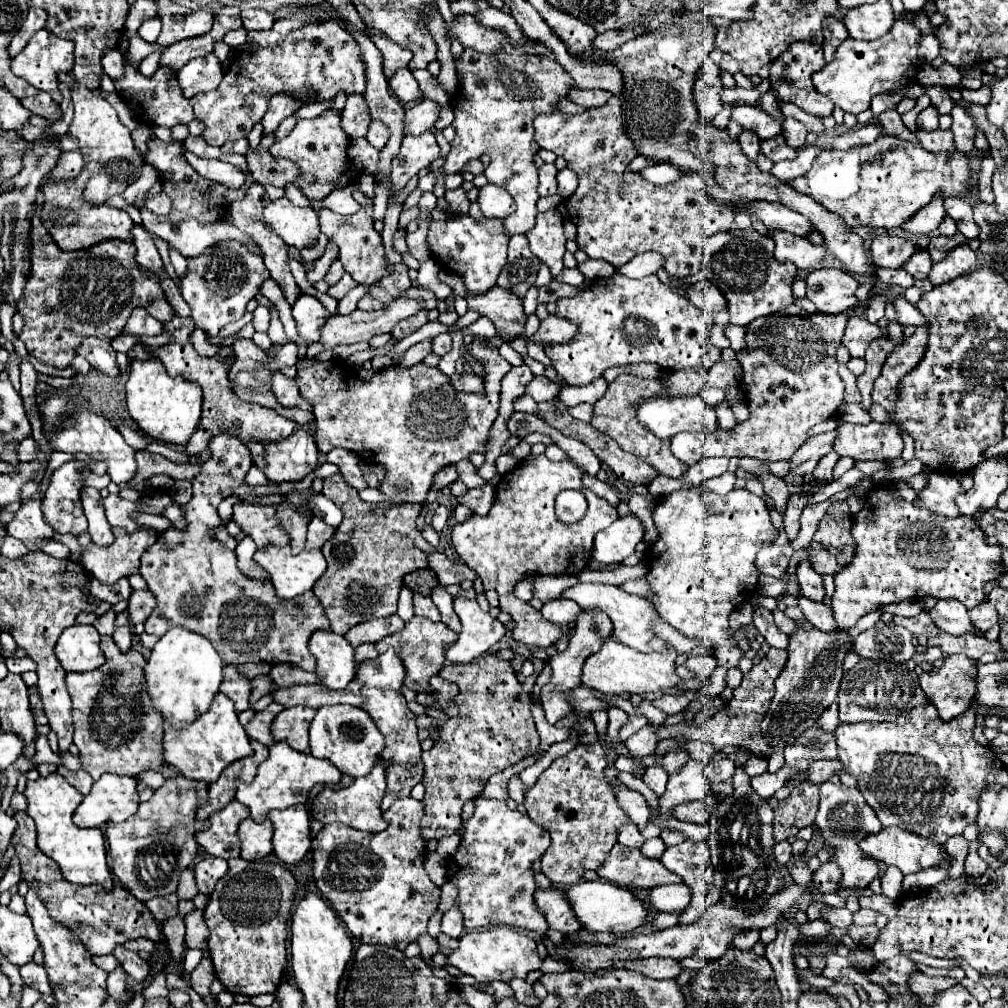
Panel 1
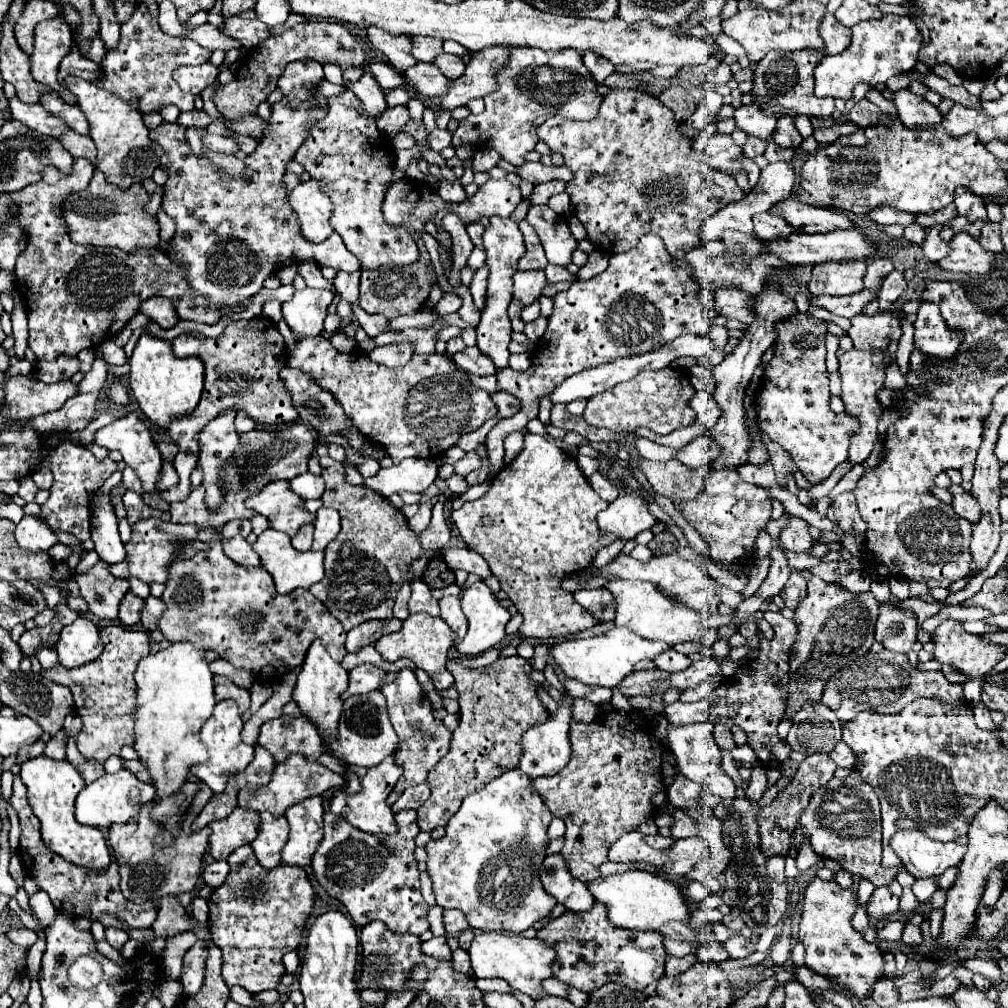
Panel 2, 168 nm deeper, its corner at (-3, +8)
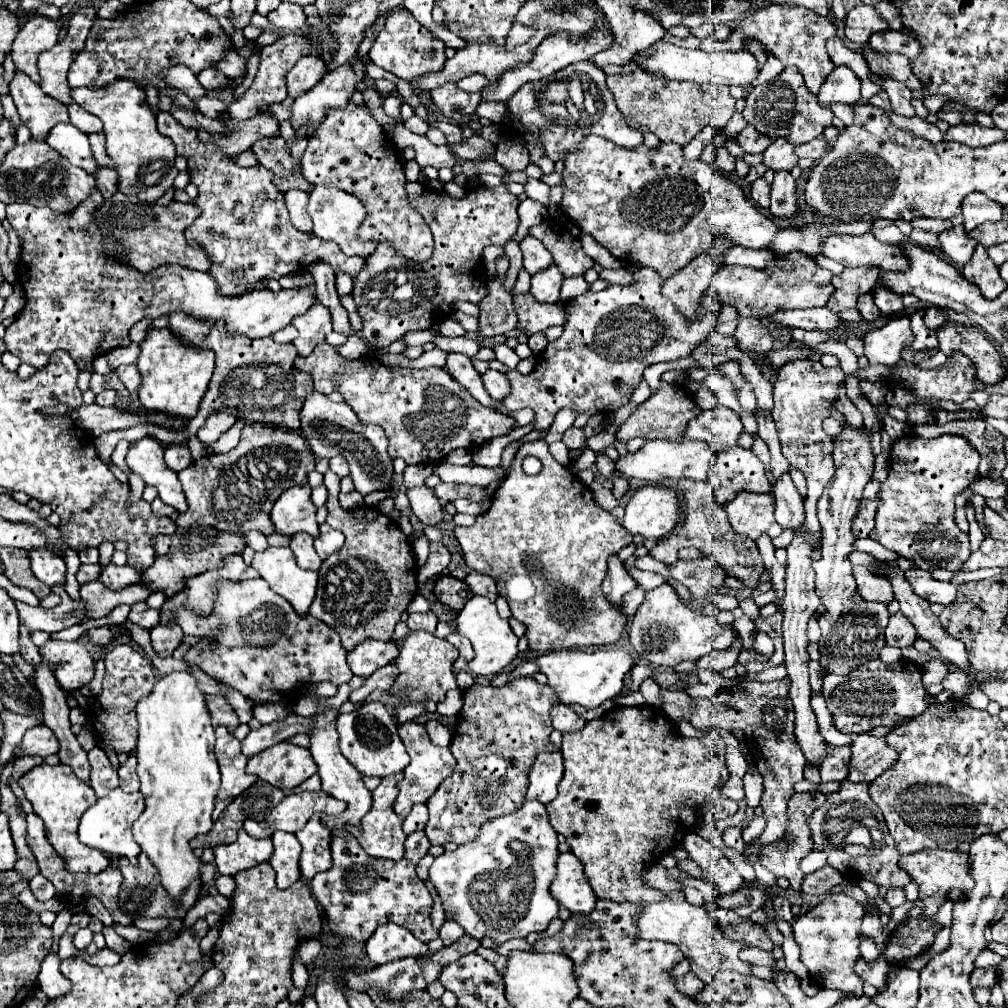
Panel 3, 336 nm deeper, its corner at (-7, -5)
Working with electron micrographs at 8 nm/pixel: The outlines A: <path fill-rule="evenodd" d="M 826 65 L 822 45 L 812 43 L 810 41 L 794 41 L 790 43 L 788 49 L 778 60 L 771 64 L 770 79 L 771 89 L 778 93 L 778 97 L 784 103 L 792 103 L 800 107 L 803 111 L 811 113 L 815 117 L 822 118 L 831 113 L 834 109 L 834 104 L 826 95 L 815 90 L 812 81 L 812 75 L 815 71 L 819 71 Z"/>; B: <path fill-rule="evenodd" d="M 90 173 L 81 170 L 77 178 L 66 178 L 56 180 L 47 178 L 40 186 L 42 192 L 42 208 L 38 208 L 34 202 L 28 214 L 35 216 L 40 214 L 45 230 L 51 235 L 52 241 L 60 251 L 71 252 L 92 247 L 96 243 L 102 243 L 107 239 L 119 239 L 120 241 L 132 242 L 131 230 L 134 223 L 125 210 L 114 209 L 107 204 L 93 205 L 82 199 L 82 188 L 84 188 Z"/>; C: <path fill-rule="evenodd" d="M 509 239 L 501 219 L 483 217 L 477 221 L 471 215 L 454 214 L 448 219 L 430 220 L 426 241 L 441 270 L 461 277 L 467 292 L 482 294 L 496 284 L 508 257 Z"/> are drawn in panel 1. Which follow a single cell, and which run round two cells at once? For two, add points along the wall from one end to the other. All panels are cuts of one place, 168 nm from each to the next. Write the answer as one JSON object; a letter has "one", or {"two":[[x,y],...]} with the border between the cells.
{"A":"one","B":"one","C":"one"}

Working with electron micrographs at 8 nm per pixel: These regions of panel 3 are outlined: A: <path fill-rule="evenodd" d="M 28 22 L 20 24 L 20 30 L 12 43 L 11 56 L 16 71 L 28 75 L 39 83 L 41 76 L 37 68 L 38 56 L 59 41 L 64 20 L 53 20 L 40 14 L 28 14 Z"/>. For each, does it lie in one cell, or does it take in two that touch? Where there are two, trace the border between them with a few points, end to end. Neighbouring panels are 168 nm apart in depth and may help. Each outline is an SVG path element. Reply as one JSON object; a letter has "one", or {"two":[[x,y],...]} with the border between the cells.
{"A":"one"}

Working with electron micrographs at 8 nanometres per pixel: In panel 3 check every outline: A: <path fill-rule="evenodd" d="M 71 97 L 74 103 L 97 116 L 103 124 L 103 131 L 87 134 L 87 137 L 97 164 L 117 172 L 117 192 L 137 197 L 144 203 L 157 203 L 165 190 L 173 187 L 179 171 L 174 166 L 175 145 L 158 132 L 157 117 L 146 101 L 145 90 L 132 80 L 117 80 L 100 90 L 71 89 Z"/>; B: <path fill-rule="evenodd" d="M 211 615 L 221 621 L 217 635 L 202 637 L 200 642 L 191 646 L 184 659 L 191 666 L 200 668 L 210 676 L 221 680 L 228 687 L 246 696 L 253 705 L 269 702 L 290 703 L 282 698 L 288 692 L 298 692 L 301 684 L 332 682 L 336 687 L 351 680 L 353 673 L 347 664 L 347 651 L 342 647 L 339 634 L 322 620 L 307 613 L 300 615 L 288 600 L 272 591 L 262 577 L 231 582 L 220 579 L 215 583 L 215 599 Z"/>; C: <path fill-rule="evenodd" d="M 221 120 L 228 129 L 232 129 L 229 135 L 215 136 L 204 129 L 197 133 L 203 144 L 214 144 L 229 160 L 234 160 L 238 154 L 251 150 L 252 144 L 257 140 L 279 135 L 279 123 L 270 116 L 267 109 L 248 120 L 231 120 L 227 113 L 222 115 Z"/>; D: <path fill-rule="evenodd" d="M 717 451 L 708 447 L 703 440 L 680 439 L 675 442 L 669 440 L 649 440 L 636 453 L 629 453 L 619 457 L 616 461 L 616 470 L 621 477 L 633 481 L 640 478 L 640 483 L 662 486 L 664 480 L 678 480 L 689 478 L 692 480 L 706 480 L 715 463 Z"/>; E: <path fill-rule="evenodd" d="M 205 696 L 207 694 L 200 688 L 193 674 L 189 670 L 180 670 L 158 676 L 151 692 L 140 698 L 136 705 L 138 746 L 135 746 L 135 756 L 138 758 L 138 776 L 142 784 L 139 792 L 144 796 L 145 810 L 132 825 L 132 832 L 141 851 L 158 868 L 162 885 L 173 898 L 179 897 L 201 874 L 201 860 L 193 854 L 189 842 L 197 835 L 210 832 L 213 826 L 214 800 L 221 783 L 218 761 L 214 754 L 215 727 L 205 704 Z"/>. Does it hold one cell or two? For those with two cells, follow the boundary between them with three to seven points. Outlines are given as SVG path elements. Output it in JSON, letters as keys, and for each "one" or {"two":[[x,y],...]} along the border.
{"A":{"two":[[103,131],[105,153],[114,167]]},"B":"one","C":"one","D":"one","E":"one"}

